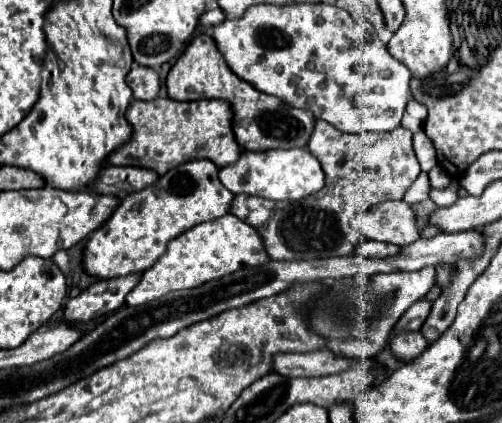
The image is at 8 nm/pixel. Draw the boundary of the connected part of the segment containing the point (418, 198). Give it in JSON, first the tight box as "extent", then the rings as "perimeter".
{"extent":[404,173,432,205],"perimeter":[[[420,173],[418,179],[412,183],[412,187],[406,191],[404,195],[404,201],[408,201],[408,205],[414,205],[414,203],[422,203],[426,199],[430,199],[430,191],[432,191],[432,185],[430,185],[430,179],[428,179],[428,173]]]}

